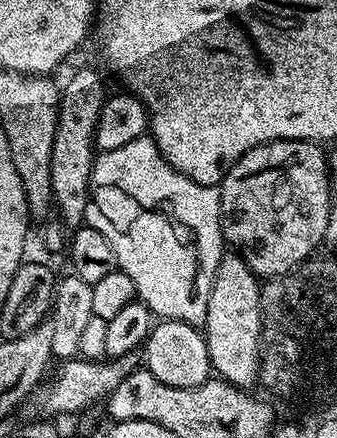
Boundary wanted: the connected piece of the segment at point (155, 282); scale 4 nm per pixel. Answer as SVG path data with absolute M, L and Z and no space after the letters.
M144 135L133 139L133 143L125 143L125 147L104 149L96 156L85 221L109 239L117 268L133 279L136 298L152 314L164 321L203 326L209 291L213 291L213 275L217 275L217 263L221 263L225 252L221 199L216 186L193 183L193 179L181 175L161 155L154 139Z

